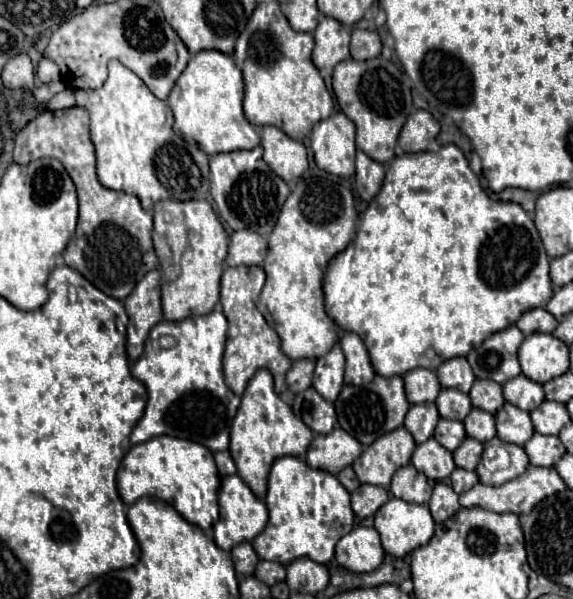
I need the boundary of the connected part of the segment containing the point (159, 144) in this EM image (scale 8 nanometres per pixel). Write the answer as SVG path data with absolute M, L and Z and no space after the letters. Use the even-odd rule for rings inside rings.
M109 61L109 77L101 89L75 91L77 107L83 107L91 115L91 141L97 153L97 177L101 185L115 191L125 191L139 197L147 211L153 211L155 203L165 199L203 199L209 191L209 157L199 149L181 139L173 131L173 113L169 105L157 99L147 85L119 61Z

